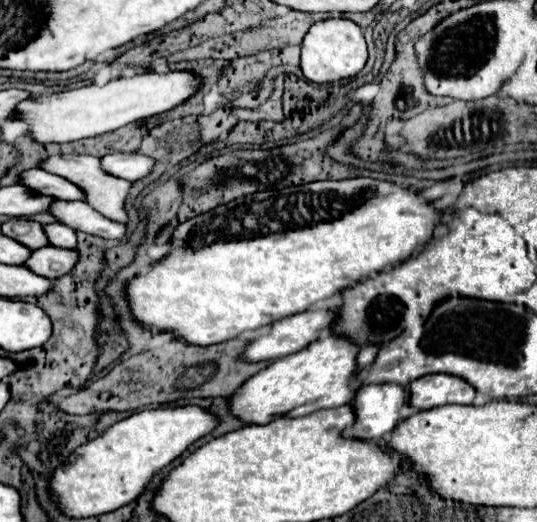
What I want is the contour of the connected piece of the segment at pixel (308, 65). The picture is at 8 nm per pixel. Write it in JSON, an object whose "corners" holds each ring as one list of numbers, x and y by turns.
{"corners":[[331,18,309,28,301,44,301,70,307,80,315,84,331,84,337,80,357,76,367,62,367,44,361,28,351,20]]}

